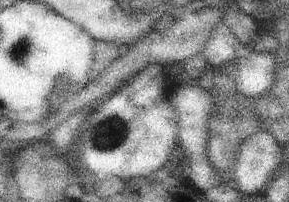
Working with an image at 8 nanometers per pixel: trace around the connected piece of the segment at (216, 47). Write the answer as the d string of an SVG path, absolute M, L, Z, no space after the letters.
M218 24L212 34L210 40L204 46L204 58L208 60L210 68L218 68L224 62L240 62L240 46L242 42L232 34L232 30L226 24Z

